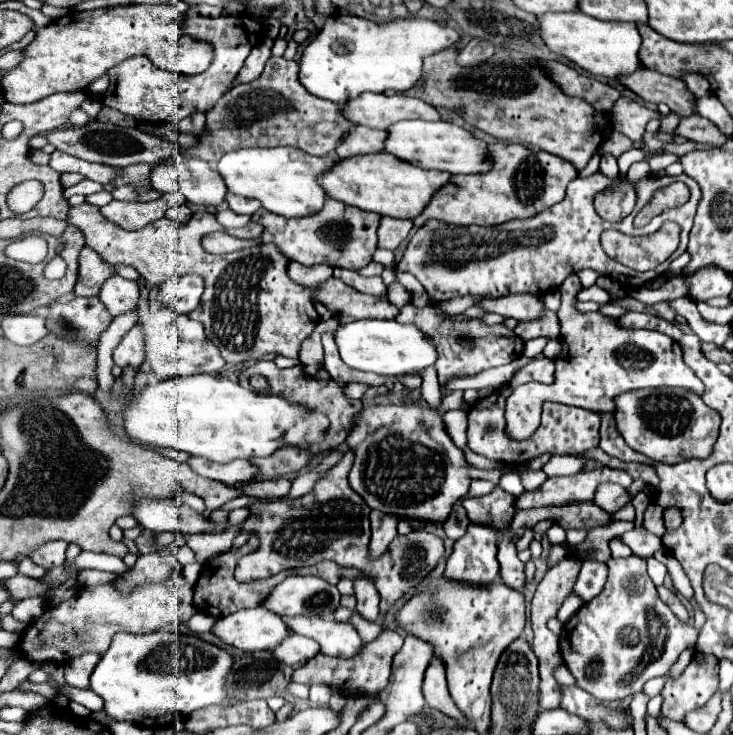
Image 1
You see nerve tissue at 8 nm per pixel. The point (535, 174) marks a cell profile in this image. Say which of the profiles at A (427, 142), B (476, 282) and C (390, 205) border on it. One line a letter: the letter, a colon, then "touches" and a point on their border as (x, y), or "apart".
A: touches (481, 172)
B: touches (501, 222)
C: touches (432, 198)

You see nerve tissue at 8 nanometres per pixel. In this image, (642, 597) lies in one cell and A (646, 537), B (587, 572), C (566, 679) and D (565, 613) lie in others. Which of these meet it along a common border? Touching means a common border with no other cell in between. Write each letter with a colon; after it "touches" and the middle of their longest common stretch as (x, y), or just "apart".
A: touches (638, 555)
B: touches (603, 586)
C: touches (571, 673)
D: touches (574, 613)

